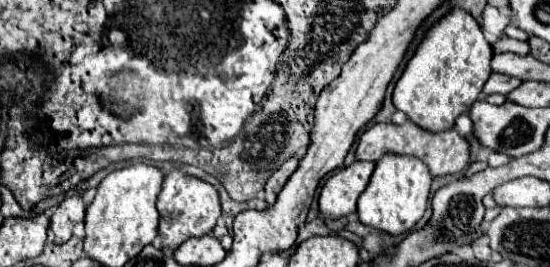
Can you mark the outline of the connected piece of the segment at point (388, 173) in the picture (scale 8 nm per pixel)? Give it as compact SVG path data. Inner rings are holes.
M384 153L376 161L376 169L366 191L358 199L358 217L364 225L370 225L380 231L388 231L392 235L408 233L416 225L416 221L424 215L428 195L430 195L432 173L426 163L412 155L400 153Z

